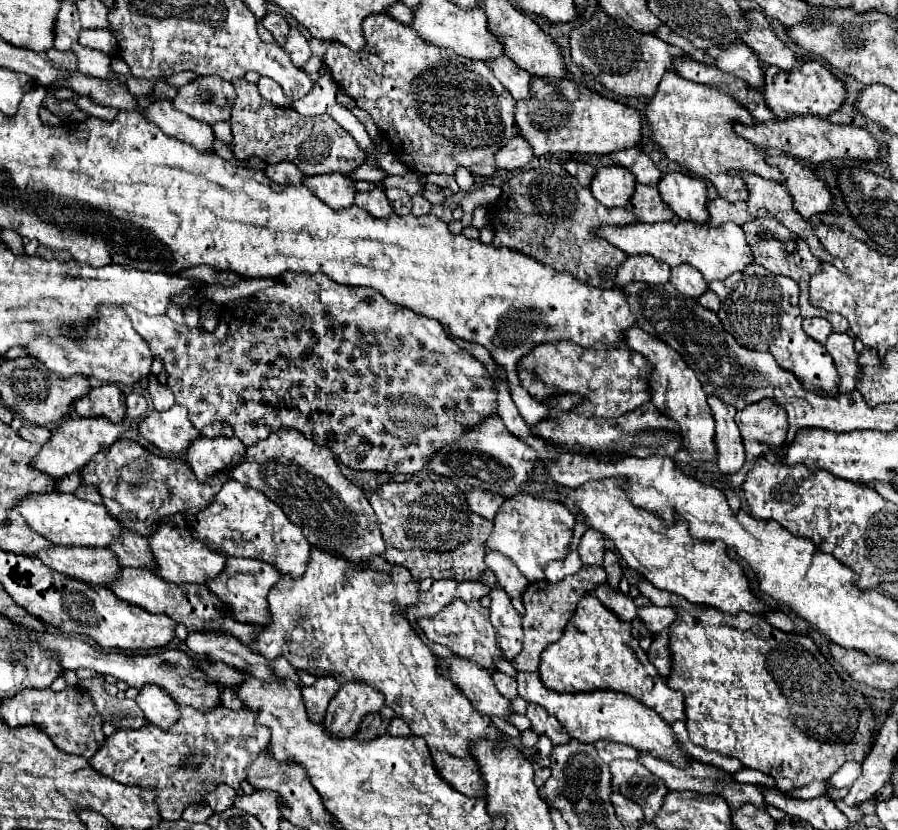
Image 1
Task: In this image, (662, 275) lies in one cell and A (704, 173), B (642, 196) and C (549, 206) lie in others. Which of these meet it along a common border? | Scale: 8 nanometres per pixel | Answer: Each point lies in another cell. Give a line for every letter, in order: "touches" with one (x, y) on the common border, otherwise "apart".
A: apart
B: apart
C: touches (616, 270)

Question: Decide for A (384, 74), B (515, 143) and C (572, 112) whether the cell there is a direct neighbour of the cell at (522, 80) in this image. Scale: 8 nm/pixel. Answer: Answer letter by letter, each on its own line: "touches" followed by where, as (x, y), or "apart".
A: touches (499, 81)
B: apart
C: touches (529, 88)

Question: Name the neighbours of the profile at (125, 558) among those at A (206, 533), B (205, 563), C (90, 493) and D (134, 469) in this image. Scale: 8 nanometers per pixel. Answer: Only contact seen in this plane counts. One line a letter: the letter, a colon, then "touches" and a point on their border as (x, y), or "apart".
A: apart
B: touches (152, 554)
C: apart
D: touches (136, 533)

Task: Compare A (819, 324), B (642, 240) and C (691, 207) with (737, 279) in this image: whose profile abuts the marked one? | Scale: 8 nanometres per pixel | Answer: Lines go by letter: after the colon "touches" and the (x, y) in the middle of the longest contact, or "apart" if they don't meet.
A: touches (810, 336)
B: touches (730, 274)
C: apart

